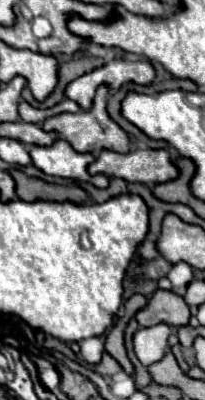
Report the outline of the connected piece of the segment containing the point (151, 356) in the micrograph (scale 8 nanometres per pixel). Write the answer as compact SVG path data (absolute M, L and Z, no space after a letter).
M159 323L153 327L141 327L135 333L135 339L133 339L135 353L145 367L163 359L169 343L169 335L171 335L171 327L165 323Z

